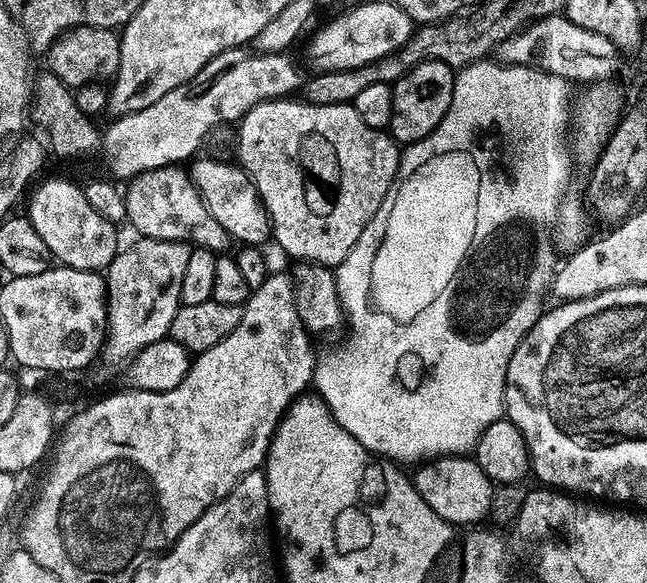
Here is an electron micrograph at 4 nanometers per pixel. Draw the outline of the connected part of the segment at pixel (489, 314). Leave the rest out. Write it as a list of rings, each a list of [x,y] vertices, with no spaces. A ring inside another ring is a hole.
[[[485,58],[459,69],[446,118],[438,122],[429,136],[403,149],[399,179],[386,194],[382,206],[378,206],[378,214],[374,214],[366,230],[362,230],[358,242],[354,242],[350,254],[346,254],[342,263],[335,265],[336,289],[346,317],[346,328],[348,324],[348,337],[341,348],[334,349],[321,364],[319,361],[315,365],[314,384],[321,388],[319,391],[326,397],[336,421],[377,456],[393,462],[432,462],[441,456],[468,454],[479,443],[481,432],[487,431],[490,425],[505,415],[504,384],[506,388],[510,380],[510,360],[522,338],[526,338],[528,331],[540,321],[546,304],[538,302],[546,302],[546,293],[550,288],[550,264],[542,255],[537,241],[532,241],[532,236],[542,236],[543,218],[553,212],[561,185],[564,184],[566,161],[558,147],[558,130],[564,124],[570,104],[568,88],[569,81],[562,77],[551,76],[526,64],[502,64]],[[532,278],[542,278],[542,284],[532,286]]]

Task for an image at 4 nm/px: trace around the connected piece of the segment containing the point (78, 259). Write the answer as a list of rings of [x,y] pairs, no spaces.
[[[50,180],[35,193],[31,193],[26,214],[36,229],[43,234],[43,240],[53,257],[65,267],[103,271],[119,253],[117,225],[99,214],[85,197],[83,189],[66,180]]]

